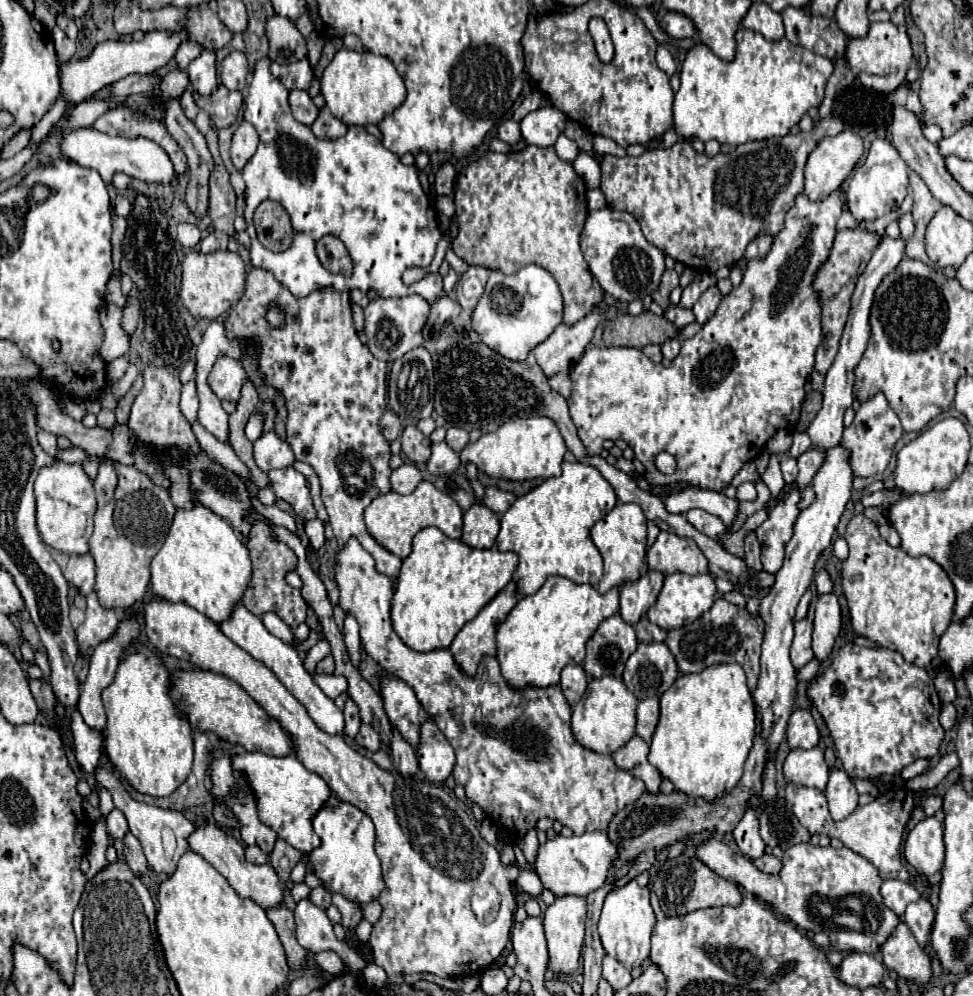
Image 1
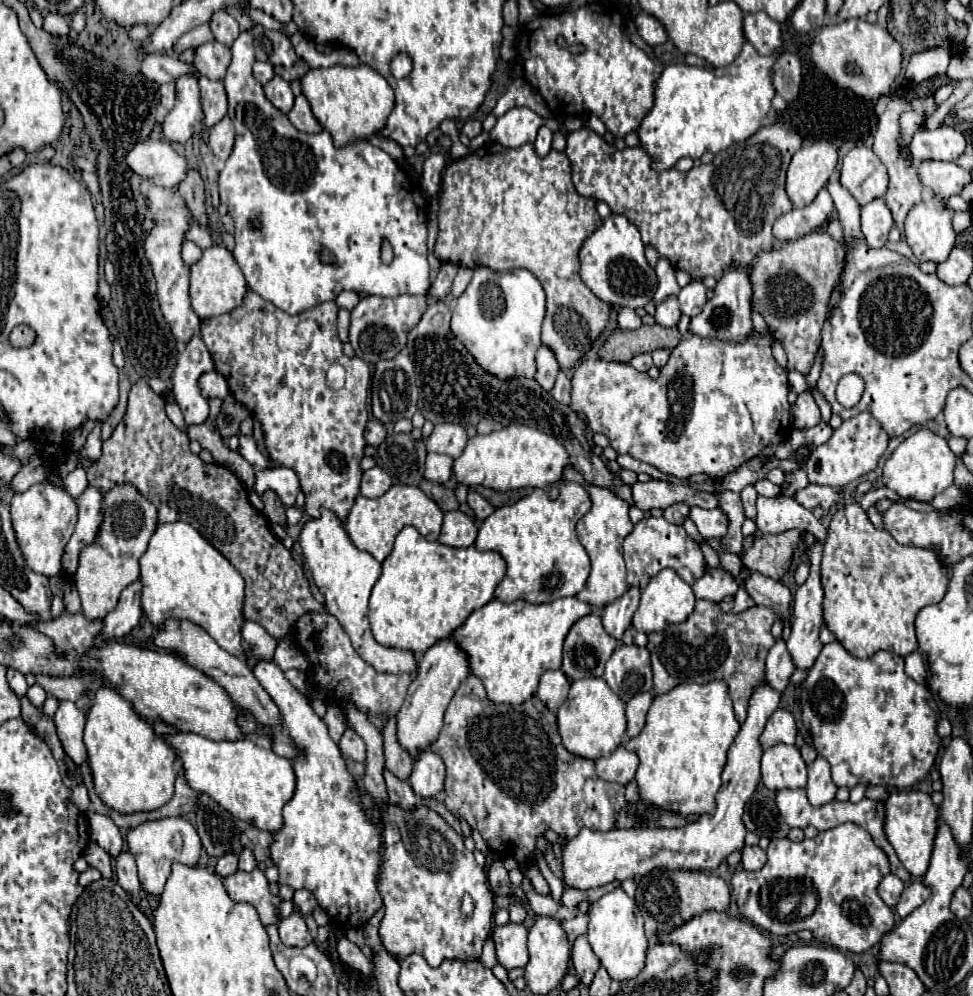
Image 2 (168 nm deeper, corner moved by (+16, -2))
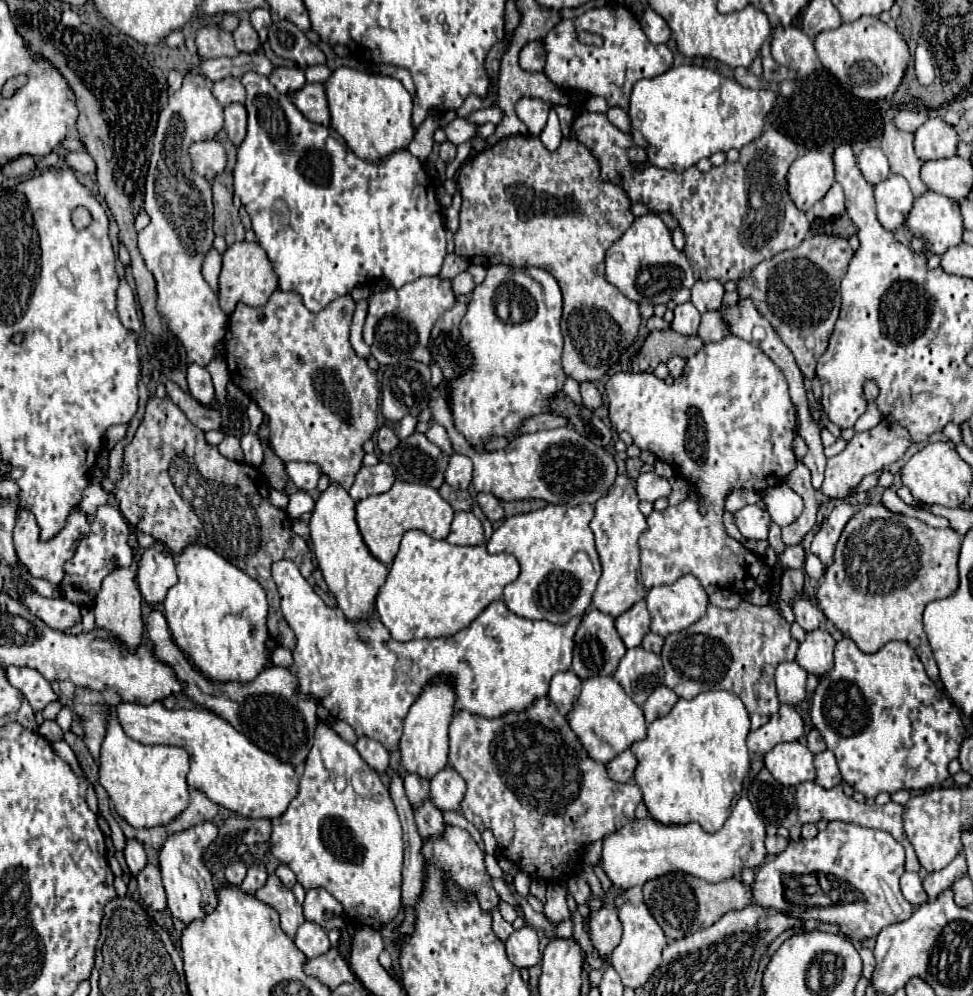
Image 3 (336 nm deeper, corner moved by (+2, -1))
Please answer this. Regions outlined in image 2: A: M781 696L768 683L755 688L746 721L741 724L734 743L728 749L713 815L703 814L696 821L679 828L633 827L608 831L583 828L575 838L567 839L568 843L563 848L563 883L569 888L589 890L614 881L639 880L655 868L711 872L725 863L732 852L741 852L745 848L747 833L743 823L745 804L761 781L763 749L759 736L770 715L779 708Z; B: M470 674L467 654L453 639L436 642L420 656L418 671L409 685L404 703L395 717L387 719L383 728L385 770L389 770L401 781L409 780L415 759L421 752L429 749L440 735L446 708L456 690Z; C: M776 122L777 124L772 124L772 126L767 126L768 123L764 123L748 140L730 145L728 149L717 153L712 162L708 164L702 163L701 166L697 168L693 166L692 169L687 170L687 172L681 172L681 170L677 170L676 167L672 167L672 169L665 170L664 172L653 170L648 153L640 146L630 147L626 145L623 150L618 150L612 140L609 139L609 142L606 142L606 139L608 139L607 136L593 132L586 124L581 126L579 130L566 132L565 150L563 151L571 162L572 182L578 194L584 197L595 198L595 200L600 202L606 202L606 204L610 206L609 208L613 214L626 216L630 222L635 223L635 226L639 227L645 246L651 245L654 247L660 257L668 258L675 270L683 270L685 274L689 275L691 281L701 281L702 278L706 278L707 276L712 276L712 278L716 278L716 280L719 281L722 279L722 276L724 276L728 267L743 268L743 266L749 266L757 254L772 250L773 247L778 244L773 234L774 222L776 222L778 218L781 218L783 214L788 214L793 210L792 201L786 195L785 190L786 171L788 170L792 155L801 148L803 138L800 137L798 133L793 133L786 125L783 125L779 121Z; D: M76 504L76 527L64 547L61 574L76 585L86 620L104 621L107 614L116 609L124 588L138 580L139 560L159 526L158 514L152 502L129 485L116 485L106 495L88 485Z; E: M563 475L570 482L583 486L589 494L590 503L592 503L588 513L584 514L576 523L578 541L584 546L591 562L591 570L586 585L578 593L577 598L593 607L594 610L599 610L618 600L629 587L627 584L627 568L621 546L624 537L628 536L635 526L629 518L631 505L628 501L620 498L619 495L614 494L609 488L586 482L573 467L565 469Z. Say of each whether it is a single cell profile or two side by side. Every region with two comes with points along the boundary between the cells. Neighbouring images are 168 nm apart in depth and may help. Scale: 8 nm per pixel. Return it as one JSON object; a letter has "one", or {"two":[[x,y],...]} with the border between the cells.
{"A":"one","B":{"two":[[395,716],[395,738],[414,759]]},"C":"one","D":{"two":[[103,495],[102,523],[93,542],[81,550],[77,569],[72,579]]},"E":"one"}

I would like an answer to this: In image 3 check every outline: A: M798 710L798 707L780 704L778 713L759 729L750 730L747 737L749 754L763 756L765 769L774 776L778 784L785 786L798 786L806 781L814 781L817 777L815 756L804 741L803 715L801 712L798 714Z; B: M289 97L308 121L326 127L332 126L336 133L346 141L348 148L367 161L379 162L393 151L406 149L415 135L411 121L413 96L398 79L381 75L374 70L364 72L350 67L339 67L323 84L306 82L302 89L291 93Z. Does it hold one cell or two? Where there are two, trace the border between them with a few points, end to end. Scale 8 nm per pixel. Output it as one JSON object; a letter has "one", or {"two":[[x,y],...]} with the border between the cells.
{"A":{"two":[[803,741],[778,742],[763,756]]},"B":{"two":[[323,84],[327,105],[331,125]]}}

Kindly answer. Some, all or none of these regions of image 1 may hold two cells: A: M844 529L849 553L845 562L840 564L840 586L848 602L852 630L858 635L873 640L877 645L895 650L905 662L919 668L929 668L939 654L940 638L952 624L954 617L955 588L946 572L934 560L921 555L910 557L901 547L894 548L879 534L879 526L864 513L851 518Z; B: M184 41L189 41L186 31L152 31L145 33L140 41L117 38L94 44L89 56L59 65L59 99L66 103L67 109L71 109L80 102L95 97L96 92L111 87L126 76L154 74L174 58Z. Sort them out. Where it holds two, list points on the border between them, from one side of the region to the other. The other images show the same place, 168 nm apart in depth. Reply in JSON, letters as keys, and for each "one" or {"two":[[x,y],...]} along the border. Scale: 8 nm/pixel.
{"A":"one","B":"one"}

